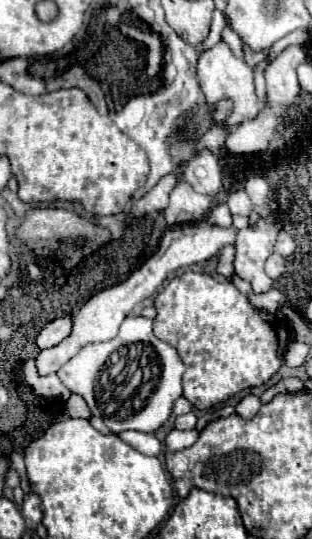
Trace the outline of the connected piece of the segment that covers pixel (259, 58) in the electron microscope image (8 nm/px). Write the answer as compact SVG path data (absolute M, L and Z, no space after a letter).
M243 44L243 58L245 58L249 68L255 70L261 62L267 60L267 56L269 56L269 50L265 50L265 52L249 52L249 48L245 48L245 44Z

